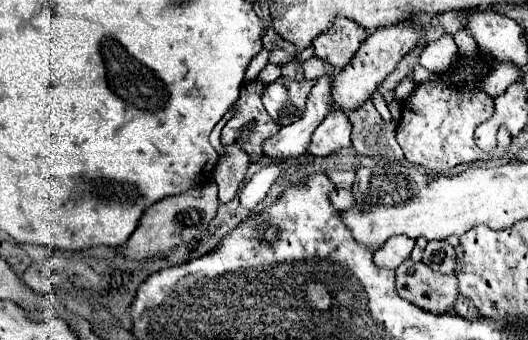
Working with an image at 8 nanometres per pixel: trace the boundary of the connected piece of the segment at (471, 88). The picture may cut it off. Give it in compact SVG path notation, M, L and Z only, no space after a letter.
M474 54L474 58L458 56L458 62L452 64L450 70L418 84L414 92L400 102L402 118L396 128L396 140L410 164L434 174L446 174L458 164L490 160L490 154L474 144L474 128L494 114L494 100L480 90L480 82L490 68L486 62L480 54Z

